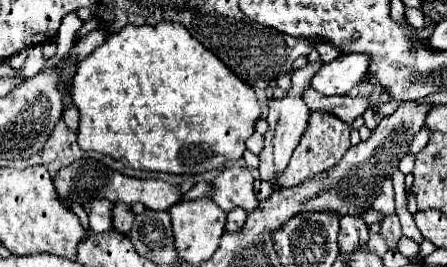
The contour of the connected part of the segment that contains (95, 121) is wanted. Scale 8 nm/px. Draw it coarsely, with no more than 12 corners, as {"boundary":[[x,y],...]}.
{"boundary":[[179,24],[75,72],[79,146],[147,172],[239,160],[255,92]]}

